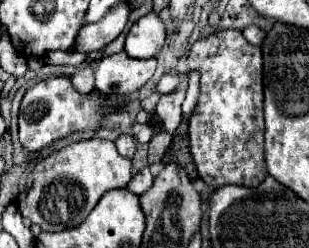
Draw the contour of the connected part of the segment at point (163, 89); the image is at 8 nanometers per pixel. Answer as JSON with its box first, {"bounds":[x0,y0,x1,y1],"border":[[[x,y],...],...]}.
{"bounds":[157,73,187,93],"border":[[[181,73],[181,75],[163,75],[161,81],[157,83],[157,91],[159,91],[159,93],[171,93],[171,91],[175,91],[175,89],[179,87],[179,83],[181,83],[185,77],[187,77],[185,73]]]}

